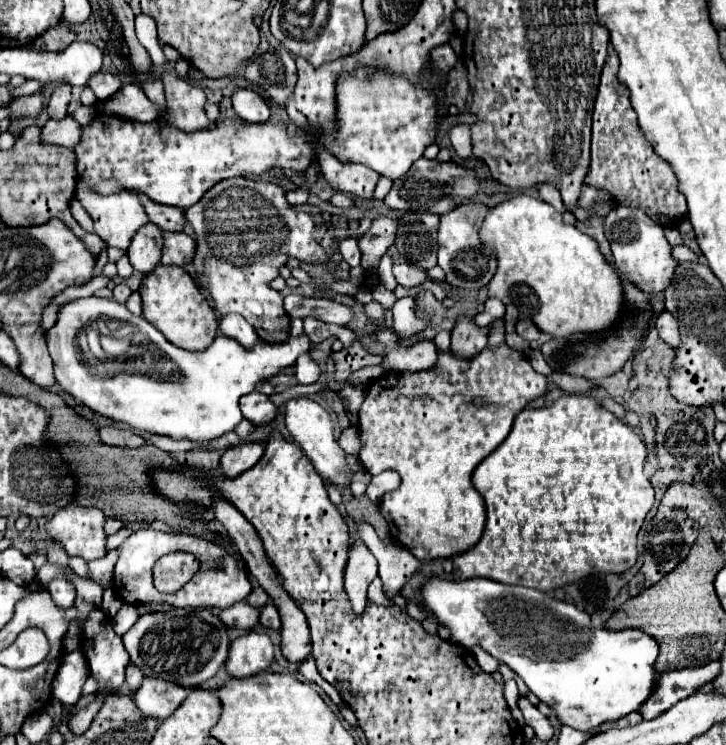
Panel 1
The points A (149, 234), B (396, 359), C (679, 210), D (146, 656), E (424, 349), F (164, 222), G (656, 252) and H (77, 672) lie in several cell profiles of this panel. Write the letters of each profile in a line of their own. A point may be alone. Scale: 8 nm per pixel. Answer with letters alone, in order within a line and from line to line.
A
B E
C
D
F
G
H

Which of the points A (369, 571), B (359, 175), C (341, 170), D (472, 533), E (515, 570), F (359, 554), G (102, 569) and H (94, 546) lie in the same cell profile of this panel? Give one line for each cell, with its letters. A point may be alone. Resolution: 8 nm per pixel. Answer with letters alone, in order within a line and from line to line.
A F
B C
D
E
G
H

